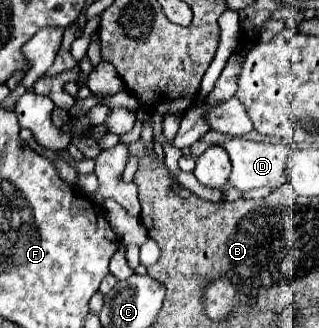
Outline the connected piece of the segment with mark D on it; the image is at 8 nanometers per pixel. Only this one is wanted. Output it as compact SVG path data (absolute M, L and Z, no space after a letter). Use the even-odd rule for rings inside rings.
M230 137L222 143L222 149L226 149L230 161L232 161L232 173L230 183L238 191L248 191L256 187L272 187L278 189L286 183L286 157L290 157L290 147L284 143L272 145L272 143L260 143L250 141L244 137Z

